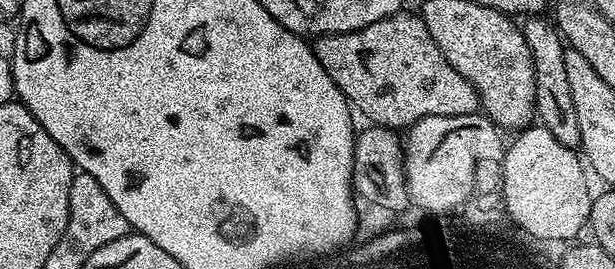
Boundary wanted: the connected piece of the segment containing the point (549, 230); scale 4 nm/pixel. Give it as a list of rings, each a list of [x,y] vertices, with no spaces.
[[[541,125],[528,126],[526,129],[520,130],[514,137],[516,139],[510,140],[504,157],[504,187],[508,188],[509,192],[510,213],[521,217],[524,226],[535,231],[537,235],[556,235],[564,237],[566,241],[573,240],[574,235],[582,227],[584,230],[588,226],[591,218],[593,191],[587,188],[588,172],[585,170],[584,164],[581,159],[581,164],[579,164],[579,159],[575,156],[576,152],[572,148],[557,141],[557,137],[553,137],[553,133],[549,133]]]

